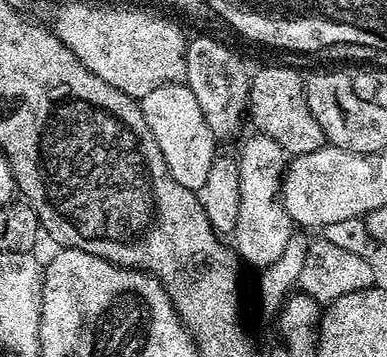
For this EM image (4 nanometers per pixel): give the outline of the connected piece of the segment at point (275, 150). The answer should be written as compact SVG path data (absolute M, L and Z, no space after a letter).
M259 133L252 136L240 147L236 159L238 169L238 221L234 232L234 250L245 264L263 269L278 261L287 243L294 236L292 218L286 213L280 189L286 170L286 153L270 137Z

